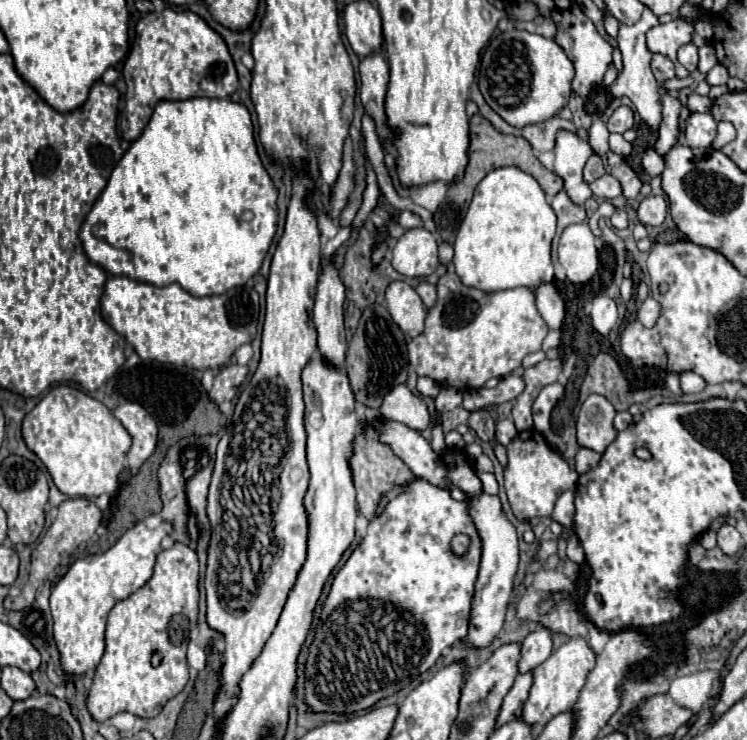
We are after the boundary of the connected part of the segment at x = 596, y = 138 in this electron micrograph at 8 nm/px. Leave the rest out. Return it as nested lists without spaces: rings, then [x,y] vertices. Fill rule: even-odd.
[[[598,114],[590,128],[589,138],[589,143],[597,155],[603,156],[610,150],[608,143],[609,135],[610,133],[602,120],[602,114]]]

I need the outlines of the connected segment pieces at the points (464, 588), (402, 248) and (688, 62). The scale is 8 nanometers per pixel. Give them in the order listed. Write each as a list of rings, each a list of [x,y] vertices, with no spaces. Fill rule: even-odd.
[[[416,478],[414,482],[408,484],[406,492],[392,498],[386,504],[384,512],[368,524],[368,532],[362,540],[362,544],[352,552],[348,562],[336,574],[336,578],[332,582],[332,588],[330,588],[330,594],[324,602],[324,608],[322,608],[322,614],[320,614],[322,622],[316,628],[314,642],[310,646],[310,654],[308,654],[308,662],[306,662],[306,684],[304,686],[306,686],[306,704],[310,706],[310,710],[314,710],[314,712],[340,712],[342,714],[342,712],[358,712],[358,710],[370,708],[380,698],[390,696],[390,694],[398,692],[400,688],[412,684],[422,672],[432,668],[434,662],[442,656],[444,648],[452,646],[456,640],[464,638],[466,632],[468,632],[470,612],[472,612],[472,598],[474,598],[474,584],[476,584],[476,578],[478,578],[480,552],[482,552],[480,550],[480,538],[478,538],[478,532],[476,532],[470,516],[468,516],[466,504],[452,500],[446,490],[442,490],[438,486],[432,486],[422,478]],[[456,534],[468,534],[470,536],[470,546],[462,556],[458,556],[452,550],[452,544],[450,544]]]
[[[426,228],[406,230],[392,248],[392,266],[410,278],[428,278],[438,262],[438,240]]]
[[[684,44],[678,50],[678,62],[688,70],[694,72],[698,68],[698,48],[694,44]]]

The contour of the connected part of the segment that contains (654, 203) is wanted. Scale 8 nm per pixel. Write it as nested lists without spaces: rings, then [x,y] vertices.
[[[646,196],[640,200],[636,212],[644,226],[660,226],[666,218],[666,202],[660,196]]]

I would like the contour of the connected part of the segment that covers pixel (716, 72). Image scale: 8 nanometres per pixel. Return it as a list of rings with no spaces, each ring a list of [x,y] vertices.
[[[716,64],[708,74],[706,74],[706,82],[710,84],[710,86],[714,86],[714,84],[726,84],[728,82],[728,72],[726,72],[726,68],[722,66],[722,64]]]

